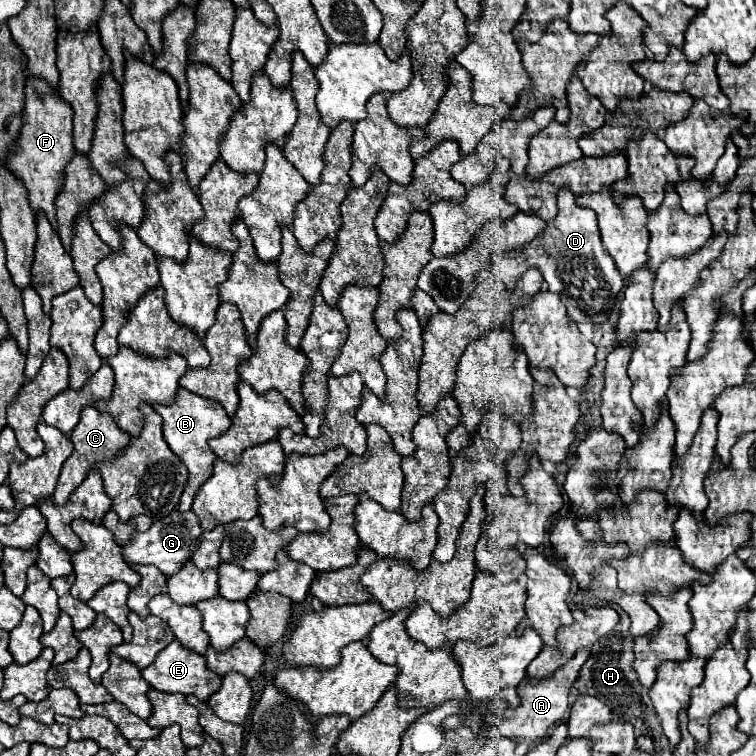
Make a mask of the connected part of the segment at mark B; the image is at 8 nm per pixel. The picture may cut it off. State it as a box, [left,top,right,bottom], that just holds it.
[153,388,231,512]

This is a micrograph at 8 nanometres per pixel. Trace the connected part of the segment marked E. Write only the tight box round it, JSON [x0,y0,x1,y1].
[141,640,221,700]

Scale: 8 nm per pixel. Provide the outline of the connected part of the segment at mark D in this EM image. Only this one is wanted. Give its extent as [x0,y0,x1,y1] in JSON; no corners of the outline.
[493,190,623,324]

